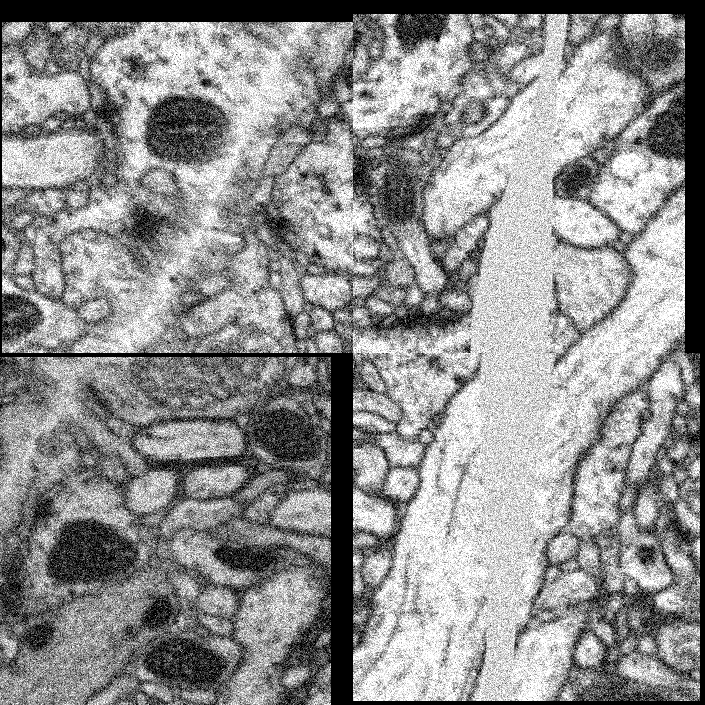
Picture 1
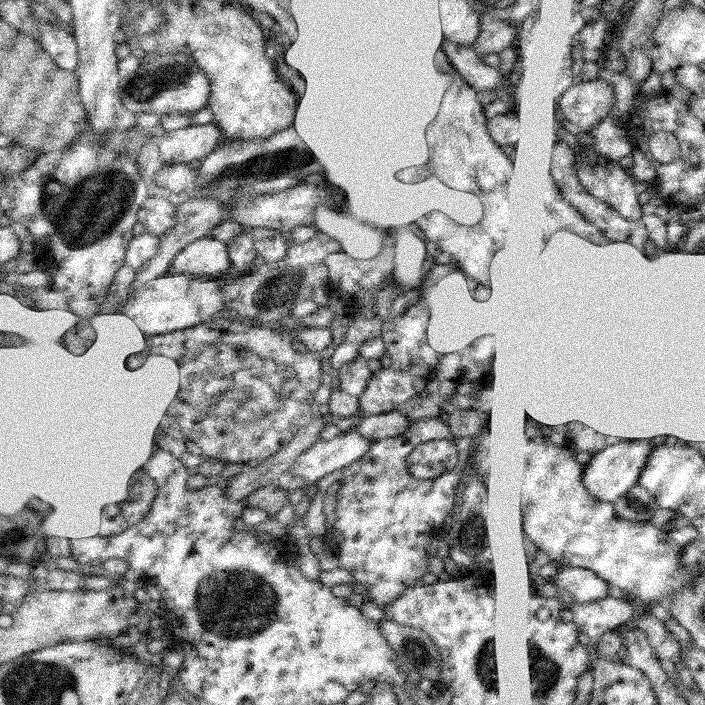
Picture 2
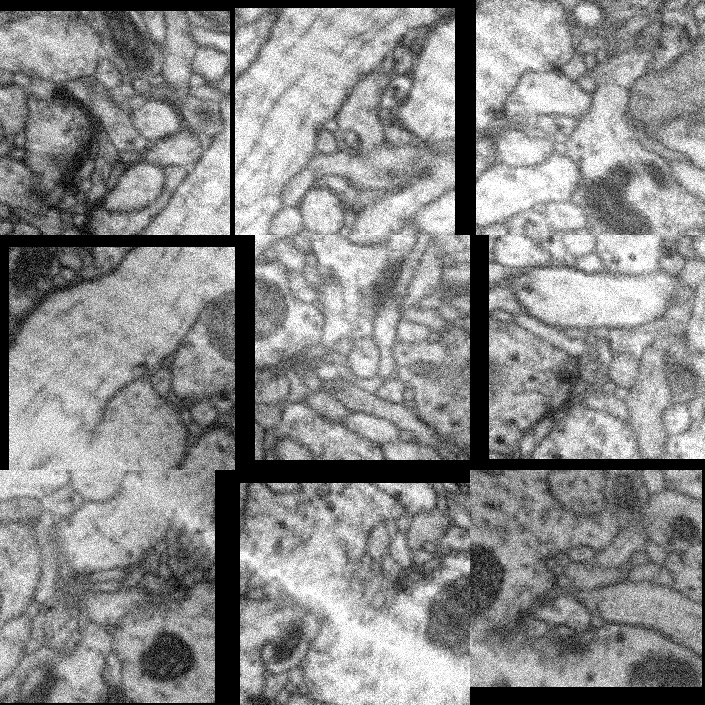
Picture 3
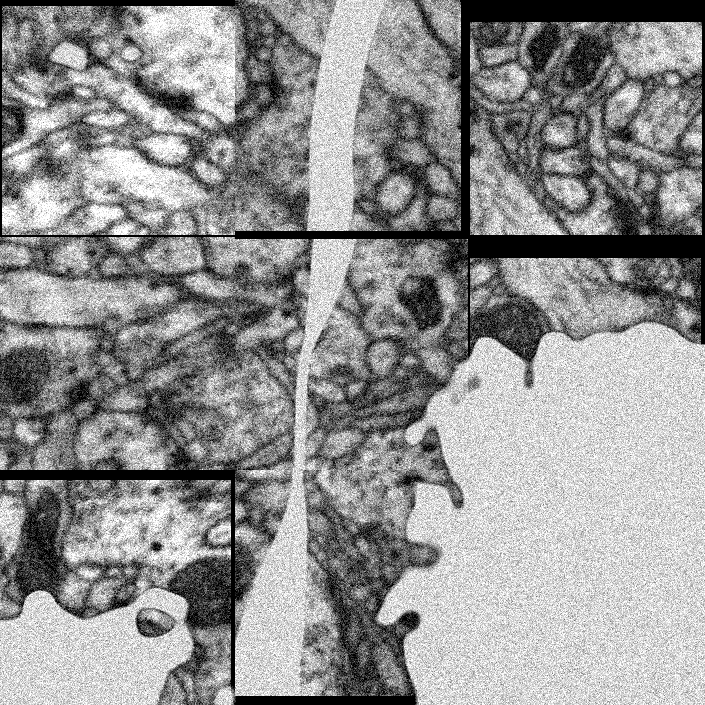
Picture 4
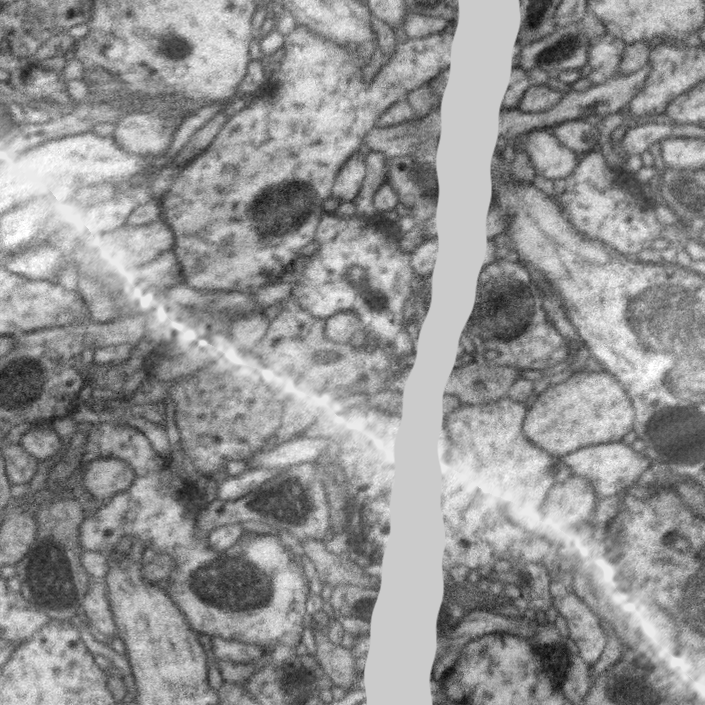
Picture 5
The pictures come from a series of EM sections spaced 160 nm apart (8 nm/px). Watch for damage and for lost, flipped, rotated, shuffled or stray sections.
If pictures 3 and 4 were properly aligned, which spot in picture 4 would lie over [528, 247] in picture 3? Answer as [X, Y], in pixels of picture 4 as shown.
[188, 253]

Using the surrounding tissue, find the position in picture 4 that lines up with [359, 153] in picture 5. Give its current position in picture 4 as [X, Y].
[408, 161]

